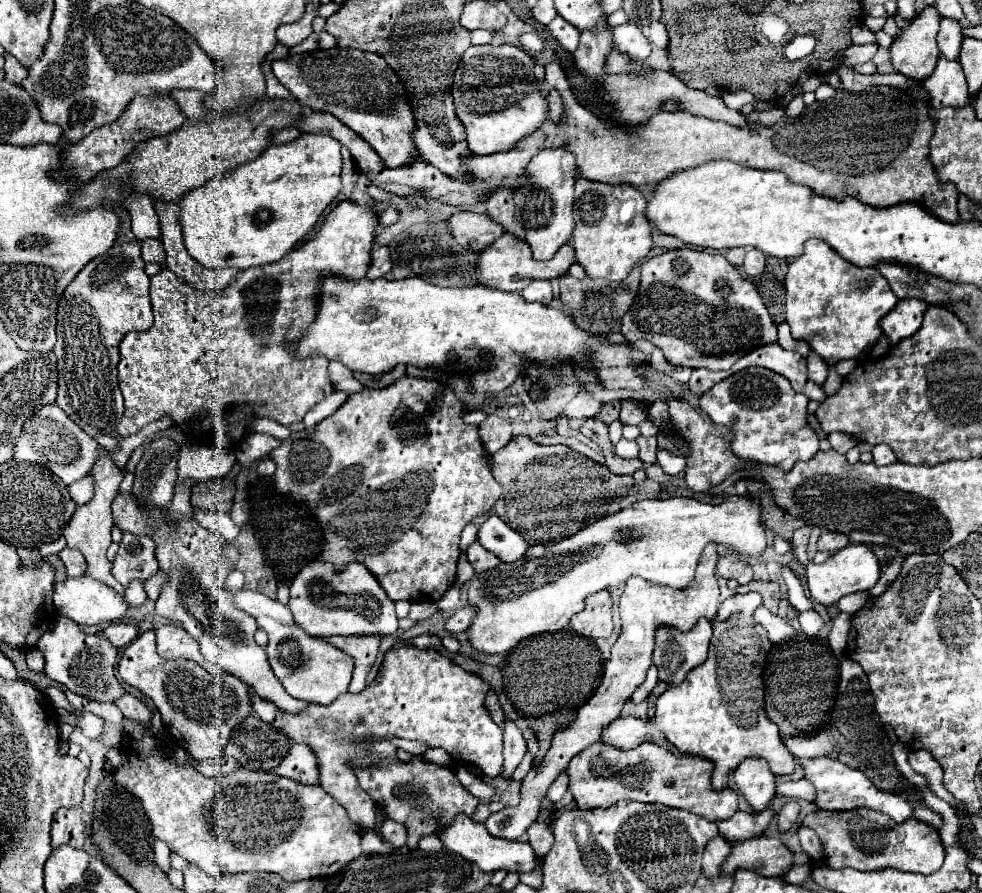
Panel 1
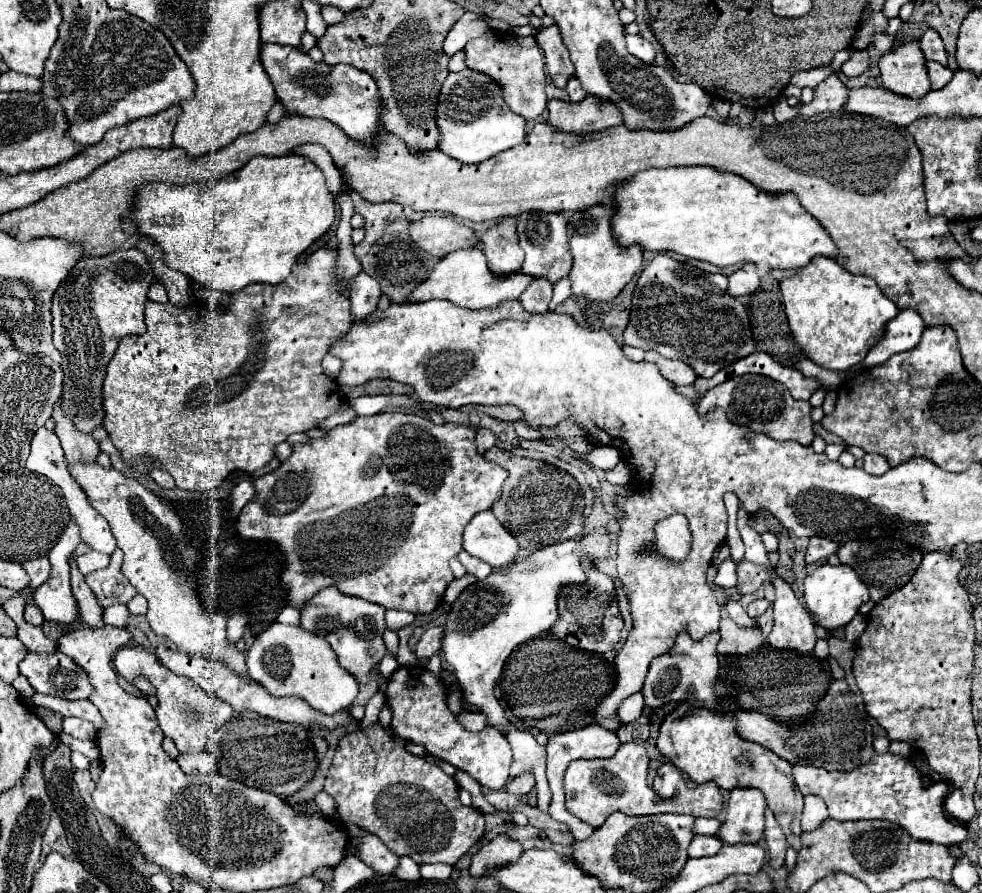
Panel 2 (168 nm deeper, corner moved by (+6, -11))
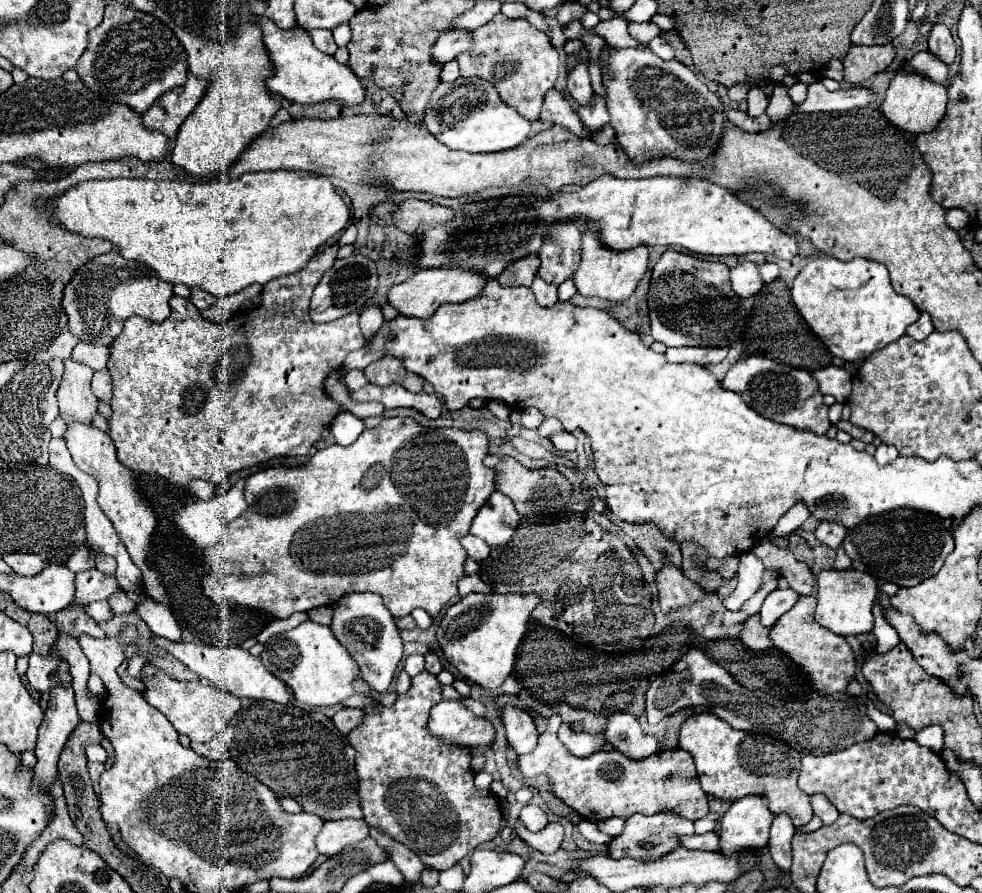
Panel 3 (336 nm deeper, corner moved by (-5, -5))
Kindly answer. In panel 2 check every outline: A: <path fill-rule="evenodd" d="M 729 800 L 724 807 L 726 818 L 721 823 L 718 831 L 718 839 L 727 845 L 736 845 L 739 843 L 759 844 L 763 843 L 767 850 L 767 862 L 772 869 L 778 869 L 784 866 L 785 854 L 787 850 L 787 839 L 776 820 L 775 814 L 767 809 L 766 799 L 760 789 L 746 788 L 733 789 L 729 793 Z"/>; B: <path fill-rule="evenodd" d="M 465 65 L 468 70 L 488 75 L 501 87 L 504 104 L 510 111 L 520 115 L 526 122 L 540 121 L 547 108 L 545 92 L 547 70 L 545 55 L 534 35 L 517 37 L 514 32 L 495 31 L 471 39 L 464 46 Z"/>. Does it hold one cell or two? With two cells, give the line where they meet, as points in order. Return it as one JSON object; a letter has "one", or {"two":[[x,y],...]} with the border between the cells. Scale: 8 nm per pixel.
{"A":{"two":[[767,809],[764,812],[762,842]]},"B":"one"}

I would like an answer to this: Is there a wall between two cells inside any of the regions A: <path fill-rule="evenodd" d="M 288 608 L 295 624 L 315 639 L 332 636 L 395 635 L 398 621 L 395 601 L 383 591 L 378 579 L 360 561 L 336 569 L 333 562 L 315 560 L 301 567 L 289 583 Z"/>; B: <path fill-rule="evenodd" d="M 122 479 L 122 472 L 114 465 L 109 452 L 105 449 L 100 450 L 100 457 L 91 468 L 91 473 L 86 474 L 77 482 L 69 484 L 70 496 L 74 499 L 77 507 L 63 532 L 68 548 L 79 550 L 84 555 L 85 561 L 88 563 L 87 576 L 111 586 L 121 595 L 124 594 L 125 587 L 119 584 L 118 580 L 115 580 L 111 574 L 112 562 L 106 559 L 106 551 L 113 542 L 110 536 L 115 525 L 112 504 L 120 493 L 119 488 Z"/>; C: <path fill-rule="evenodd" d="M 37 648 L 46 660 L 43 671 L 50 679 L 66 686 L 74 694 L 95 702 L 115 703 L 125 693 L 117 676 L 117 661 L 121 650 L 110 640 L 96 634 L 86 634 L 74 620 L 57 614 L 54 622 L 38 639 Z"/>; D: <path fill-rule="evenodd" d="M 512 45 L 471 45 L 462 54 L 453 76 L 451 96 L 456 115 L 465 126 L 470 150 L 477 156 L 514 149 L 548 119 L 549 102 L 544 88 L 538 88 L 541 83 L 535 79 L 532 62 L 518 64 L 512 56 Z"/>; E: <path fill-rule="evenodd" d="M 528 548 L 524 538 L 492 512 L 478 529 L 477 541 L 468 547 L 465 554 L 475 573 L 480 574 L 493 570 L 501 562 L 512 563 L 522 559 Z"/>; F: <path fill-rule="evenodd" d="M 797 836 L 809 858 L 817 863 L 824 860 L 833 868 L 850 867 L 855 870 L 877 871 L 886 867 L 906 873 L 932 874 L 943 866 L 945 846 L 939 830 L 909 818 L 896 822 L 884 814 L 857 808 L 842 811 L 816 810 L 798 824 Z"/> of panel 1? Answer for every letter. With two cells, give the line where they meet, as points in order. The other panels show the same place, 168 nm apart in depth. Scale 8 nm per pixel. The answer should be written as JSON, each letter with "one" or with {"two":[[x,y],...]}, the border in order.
{"A":"one","B":{"two":[[90,474],[94,478],[93,494],[88,501],[77,506]]},"C":"one","D":"one","E":{"two":[[476,541],[491,551],[501,561]]},"F":{"two":[[798,826],[809,827],[823,847]]}}

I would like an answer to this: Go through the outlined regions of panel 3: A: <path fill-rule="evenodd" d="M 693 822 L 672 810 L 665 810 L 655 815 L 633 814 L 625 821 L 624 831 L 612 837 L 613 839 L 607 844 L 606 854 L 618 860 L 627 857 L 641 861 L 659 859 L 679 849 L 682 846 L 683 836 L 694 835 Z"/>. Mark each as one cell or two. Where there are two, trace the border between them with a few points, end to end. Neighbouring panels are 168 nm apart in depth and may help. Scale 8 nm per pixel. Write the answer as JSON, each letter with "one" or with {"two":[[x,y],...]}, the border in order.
{"A":"one"}

